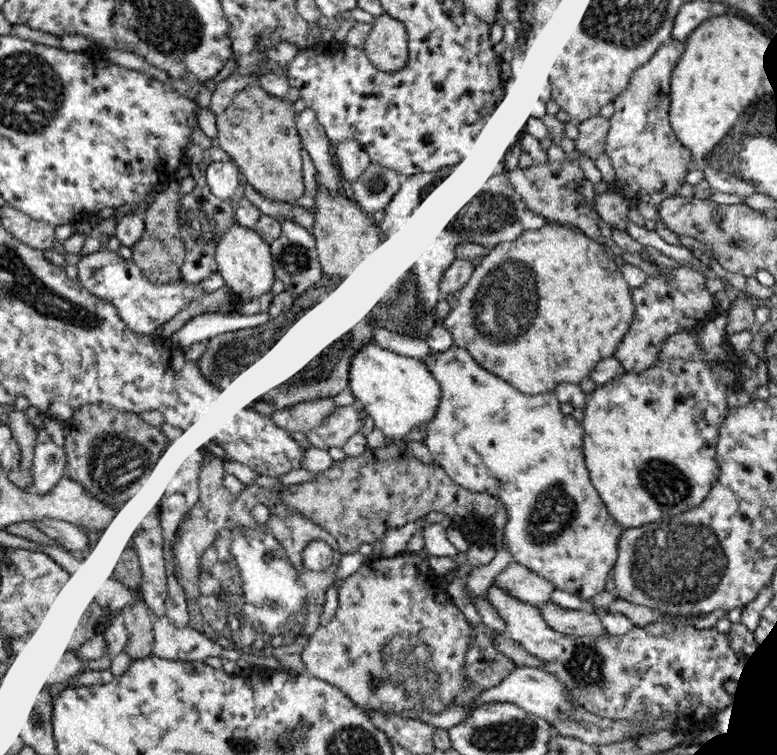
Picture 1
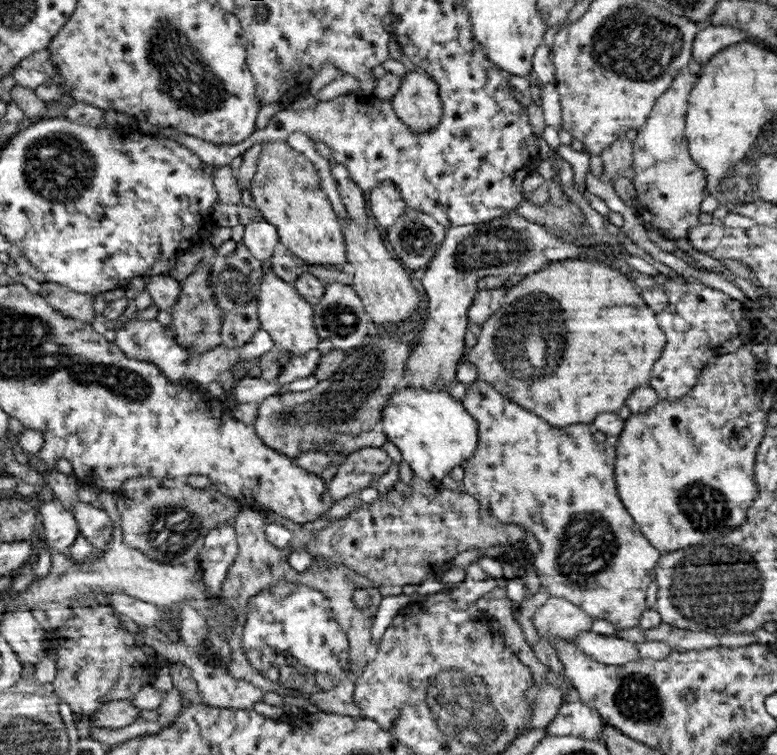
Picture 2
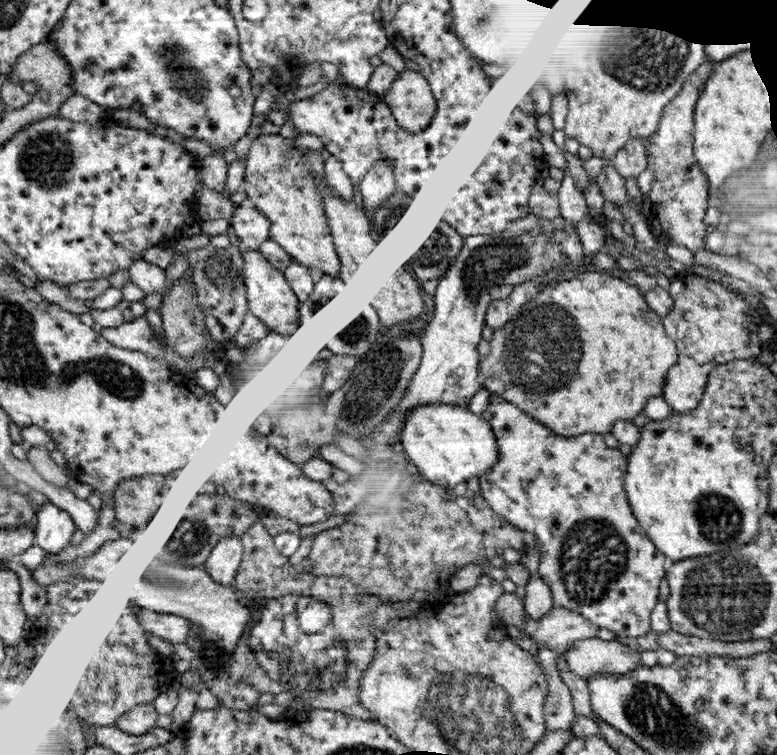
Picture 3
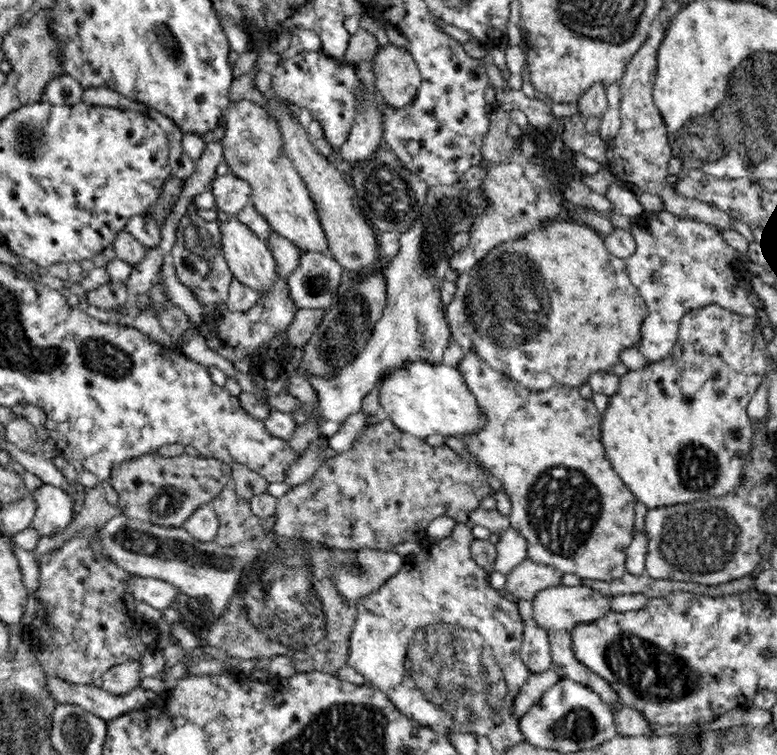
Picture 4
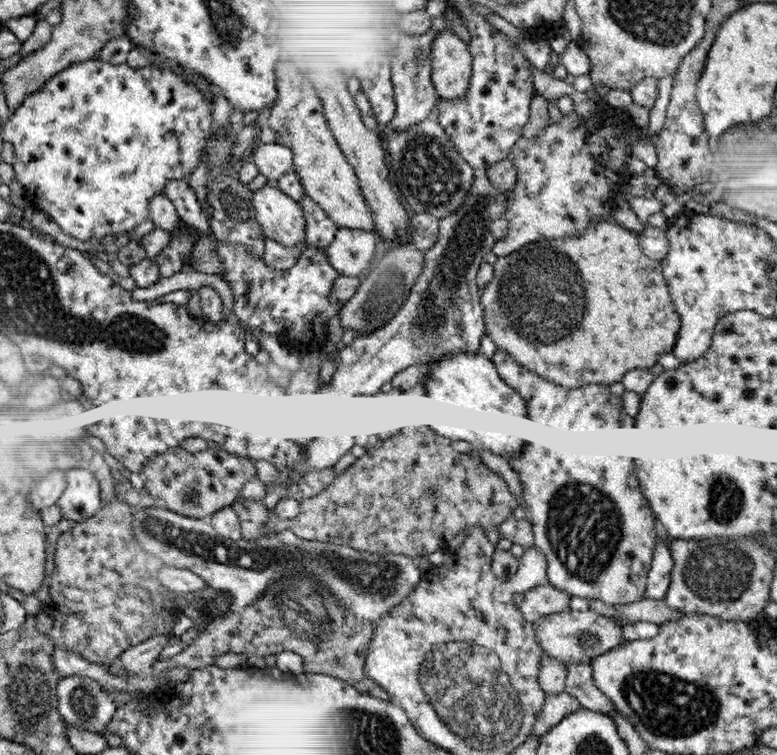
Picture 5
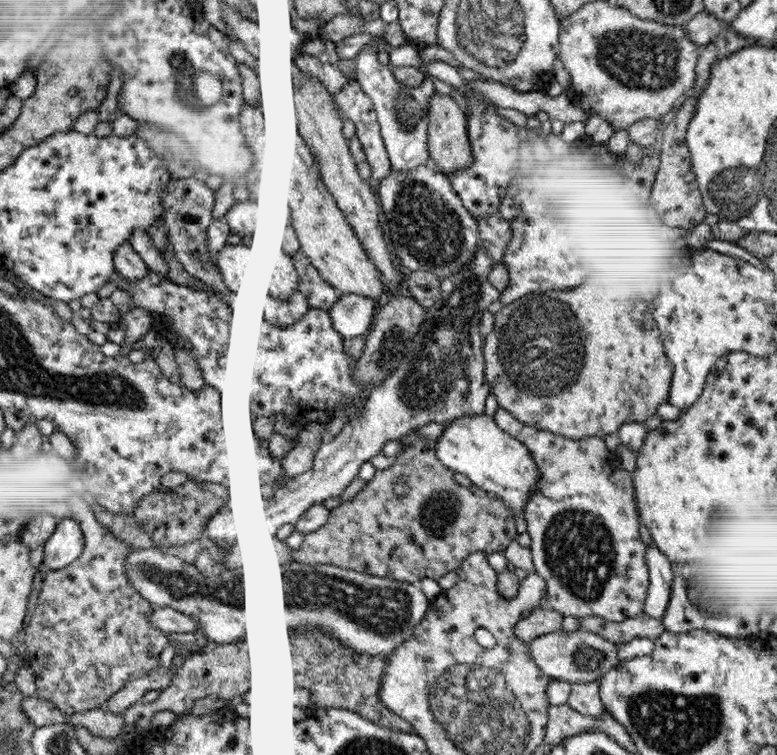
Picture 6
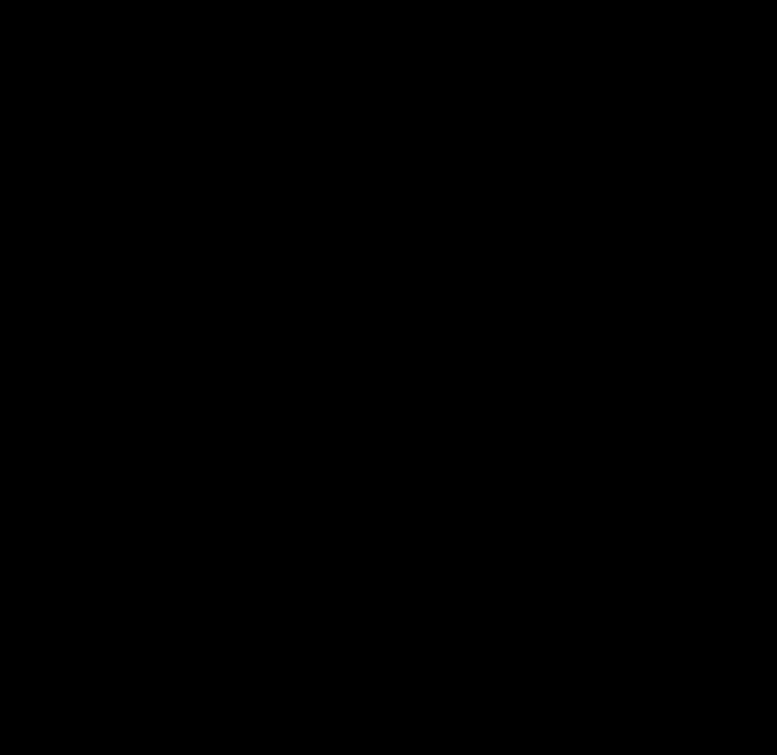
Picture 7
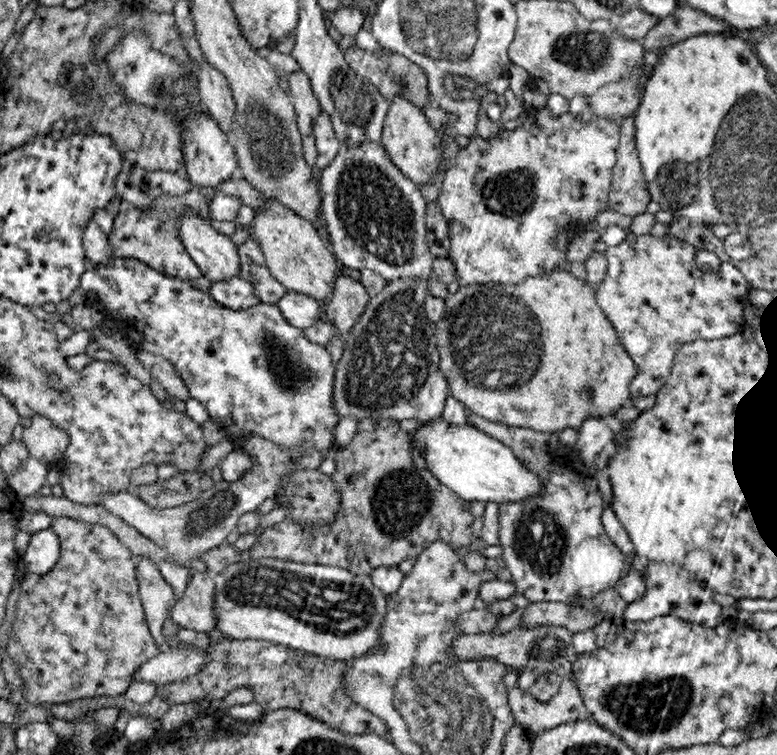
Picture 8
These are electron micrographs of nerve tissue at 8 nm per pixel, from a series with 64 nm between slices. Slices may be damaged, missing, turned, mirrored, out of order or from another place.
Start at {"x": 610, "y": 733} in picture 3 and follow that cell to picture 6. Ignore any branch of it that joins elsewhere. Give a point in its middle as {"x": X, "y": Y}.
{"x": 584, "y": 697}

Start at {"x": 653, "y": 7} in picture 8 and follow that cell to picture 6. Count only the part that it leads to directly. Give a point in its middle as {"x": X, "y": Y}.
{"x": 720, "y": 0}

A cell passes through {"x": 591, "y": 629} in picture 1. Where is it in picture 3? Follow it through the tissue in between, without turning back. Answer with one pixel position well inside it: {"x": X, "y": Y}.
{"x": 586, "y": 658}

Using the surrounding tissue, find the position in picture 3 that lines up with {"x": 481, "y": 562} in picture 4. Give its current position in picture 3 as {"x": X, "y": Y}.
{"x": 505, "y": 611}

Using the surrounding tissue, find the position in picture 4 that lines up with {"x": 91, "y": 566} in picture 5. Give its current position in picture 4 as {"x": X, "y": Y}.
{"x": 71, "y": 585}

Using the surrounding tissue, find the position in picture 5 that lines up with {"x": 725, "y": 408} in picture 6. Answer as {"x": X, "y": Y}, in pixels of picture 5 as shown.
{"x": 734, "y": 362}

